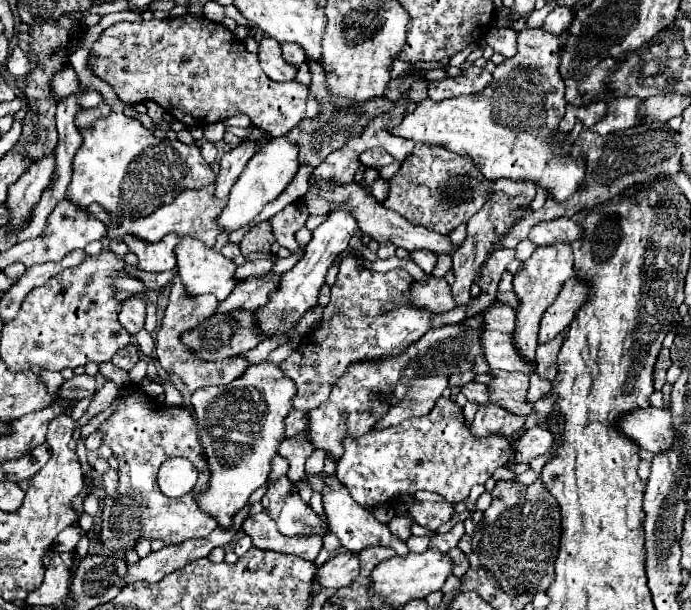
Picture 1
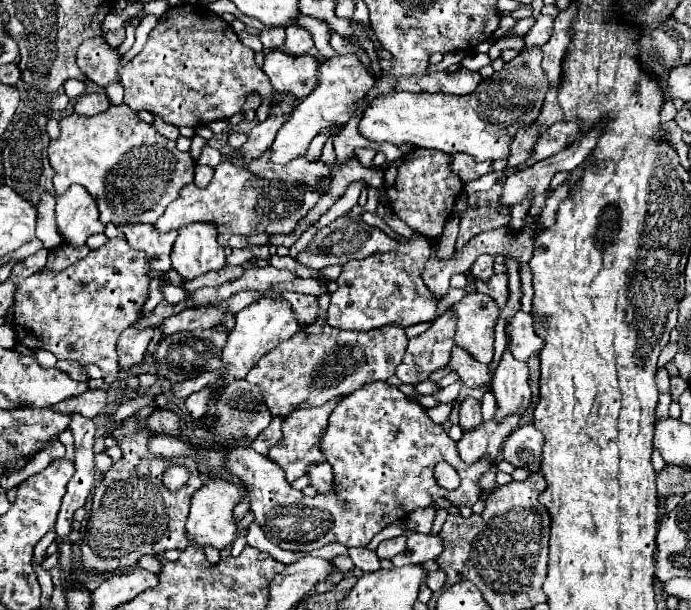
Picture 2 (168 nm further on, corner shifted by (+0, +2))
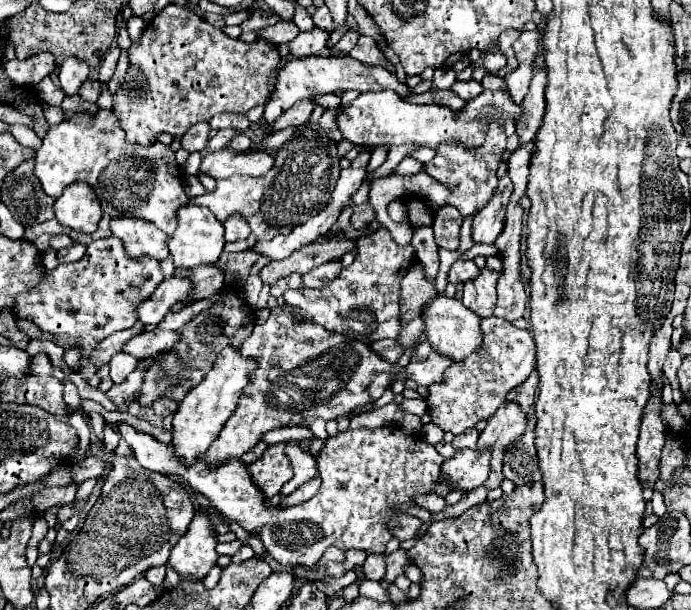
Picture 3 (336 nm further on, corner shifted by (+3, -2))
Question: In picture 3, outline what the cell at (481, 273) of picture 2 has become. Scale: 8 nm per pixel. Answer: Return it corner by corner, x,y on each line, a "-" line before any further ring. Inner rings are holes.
458,260
452,264
448,280
458,284
458,282
466,282
466,280
474,280
480,274
480,268
476,266
474,260

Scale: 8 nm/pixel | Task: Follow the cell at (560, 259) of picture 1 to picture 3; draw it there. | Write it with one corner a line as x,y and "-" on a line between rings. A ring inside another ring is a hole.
504,400
500,404
500,408
496,410
496,414
488,420
486,428
482,430
482,434
478,438
478,450
492,448
492,462
490,462
492,470
490,470
488,480
484,482
488,488
498,488
502,484
504,448
526,432
526,424
528,424
526,412
522,412
522,408
516,402

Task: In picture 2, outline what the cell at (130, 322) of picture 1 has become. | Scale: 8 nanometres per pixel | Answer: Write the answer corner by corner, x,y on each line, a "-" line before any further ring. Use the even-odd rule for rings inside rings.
129,326
127,330
121,332
117,340
117,354
119,354
121,370
129,370
143,360
151,338
153,338
153,328
137,330
135,326

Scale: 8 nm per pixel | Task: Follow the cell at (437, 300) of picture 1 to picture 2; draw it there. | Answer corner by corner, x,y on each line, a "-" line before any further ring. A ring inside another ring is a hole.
417,232
407,240
407,244
397,246
397,250
347,262
337,278
337,290
331,294
325,322
333,328
357,332
369,332
377,326
389,324
407,328
419,322
429,322
435,316
437,300
421,280
421,270
427,258
429,240

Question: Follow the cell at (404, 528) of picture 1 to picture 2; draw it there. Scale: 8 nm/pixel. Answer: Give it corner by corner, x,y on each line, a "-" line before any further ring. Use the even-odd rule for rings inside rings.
397,536
397,538
391,538
391,540
383,540
379,544
379,548
375,550
375,554
379,556
379,560
385,560
385,558
391,560
401,550
405,550
405,536

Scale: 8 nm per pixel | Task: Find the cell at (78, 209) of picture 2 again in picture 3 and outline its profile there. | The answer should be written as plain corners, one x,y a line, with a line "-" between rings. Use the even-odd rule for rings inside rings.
84,182
66,186
64,194
54,202
54,214
62,226
86,234
96,232
102,218
98,198
94,190
90,190
90,186
86,186

